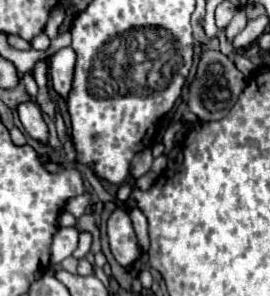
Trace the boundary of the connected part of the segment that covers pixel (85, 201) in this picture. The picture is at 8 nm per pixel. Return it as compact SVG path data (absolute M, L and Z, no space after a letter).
M84 193L73 197L65 203L65 210L73 214L76 219L79 219L86 211L86 207L90 206L90 195Z

